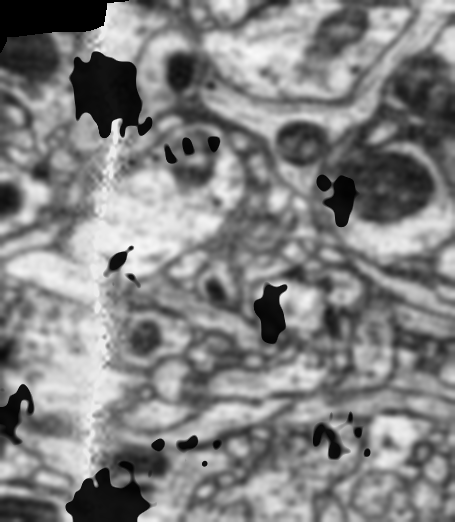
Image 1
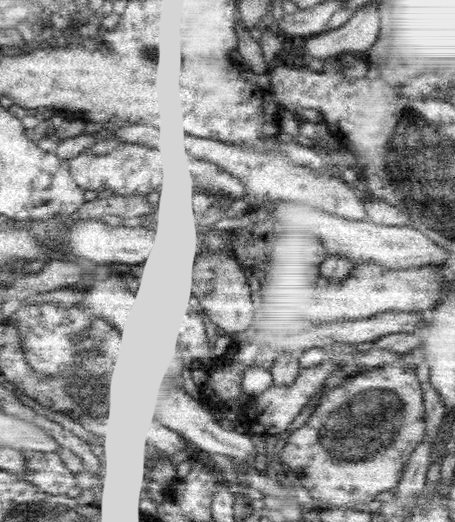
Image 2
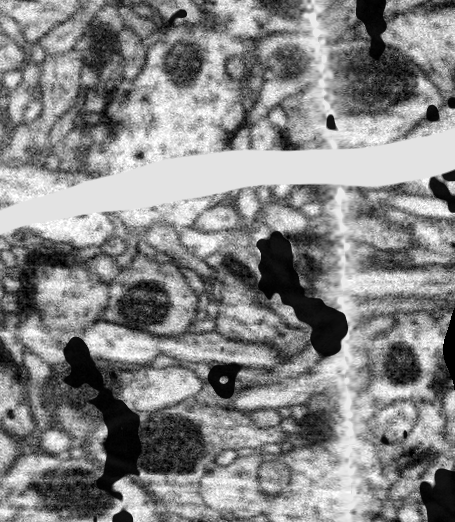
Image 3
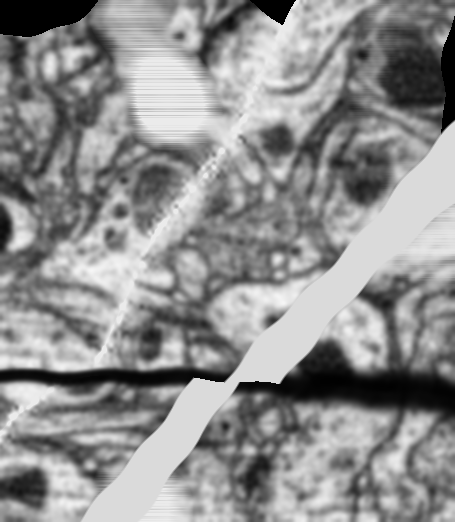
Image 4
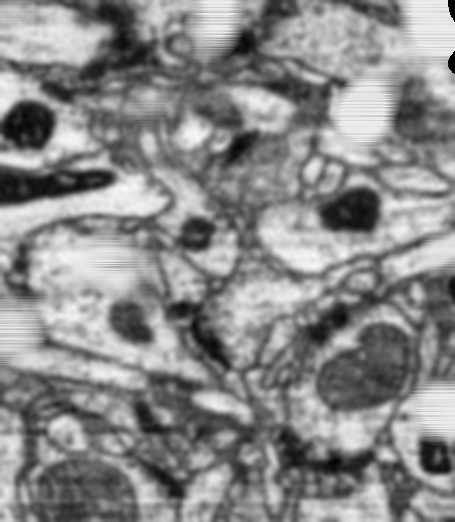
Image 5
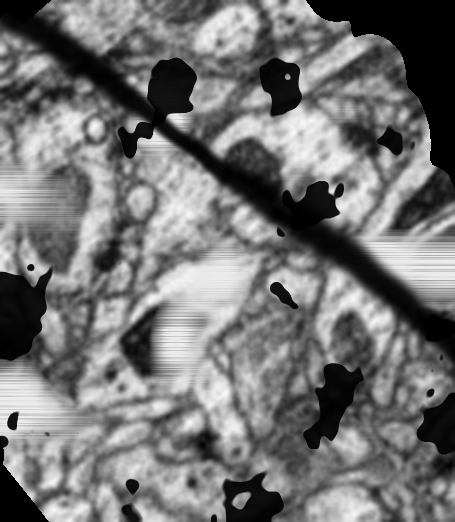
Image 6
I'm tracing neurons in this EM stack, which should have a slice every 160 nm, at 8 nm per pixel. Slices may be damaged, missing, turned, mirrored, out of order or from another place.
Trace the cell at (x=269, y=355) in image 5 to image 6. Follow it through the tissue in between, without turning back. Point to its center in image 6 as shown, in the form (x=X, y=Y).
(x=138, y=200)

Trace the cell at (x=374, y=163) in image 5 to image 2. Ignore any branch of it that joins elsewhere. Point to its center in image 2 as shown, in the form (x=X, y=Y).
(x=266, y=178)

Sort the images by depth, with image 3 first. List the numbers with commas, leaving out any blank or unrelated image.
3, 1, 4, 6, 5, 2

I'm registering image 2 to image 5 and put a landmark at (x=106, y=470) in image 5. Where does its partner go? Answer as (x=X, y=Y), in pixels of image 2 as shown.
(x=71, y=514)

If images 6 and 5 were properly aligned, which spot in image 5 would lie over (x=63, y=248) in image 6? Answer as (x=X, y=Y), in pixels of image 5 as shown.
(x=382, y=344)

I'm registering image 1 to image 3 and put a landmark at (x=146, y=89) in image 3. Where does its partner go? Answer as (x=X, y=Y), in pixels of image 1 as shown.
(x=160, y=166)

